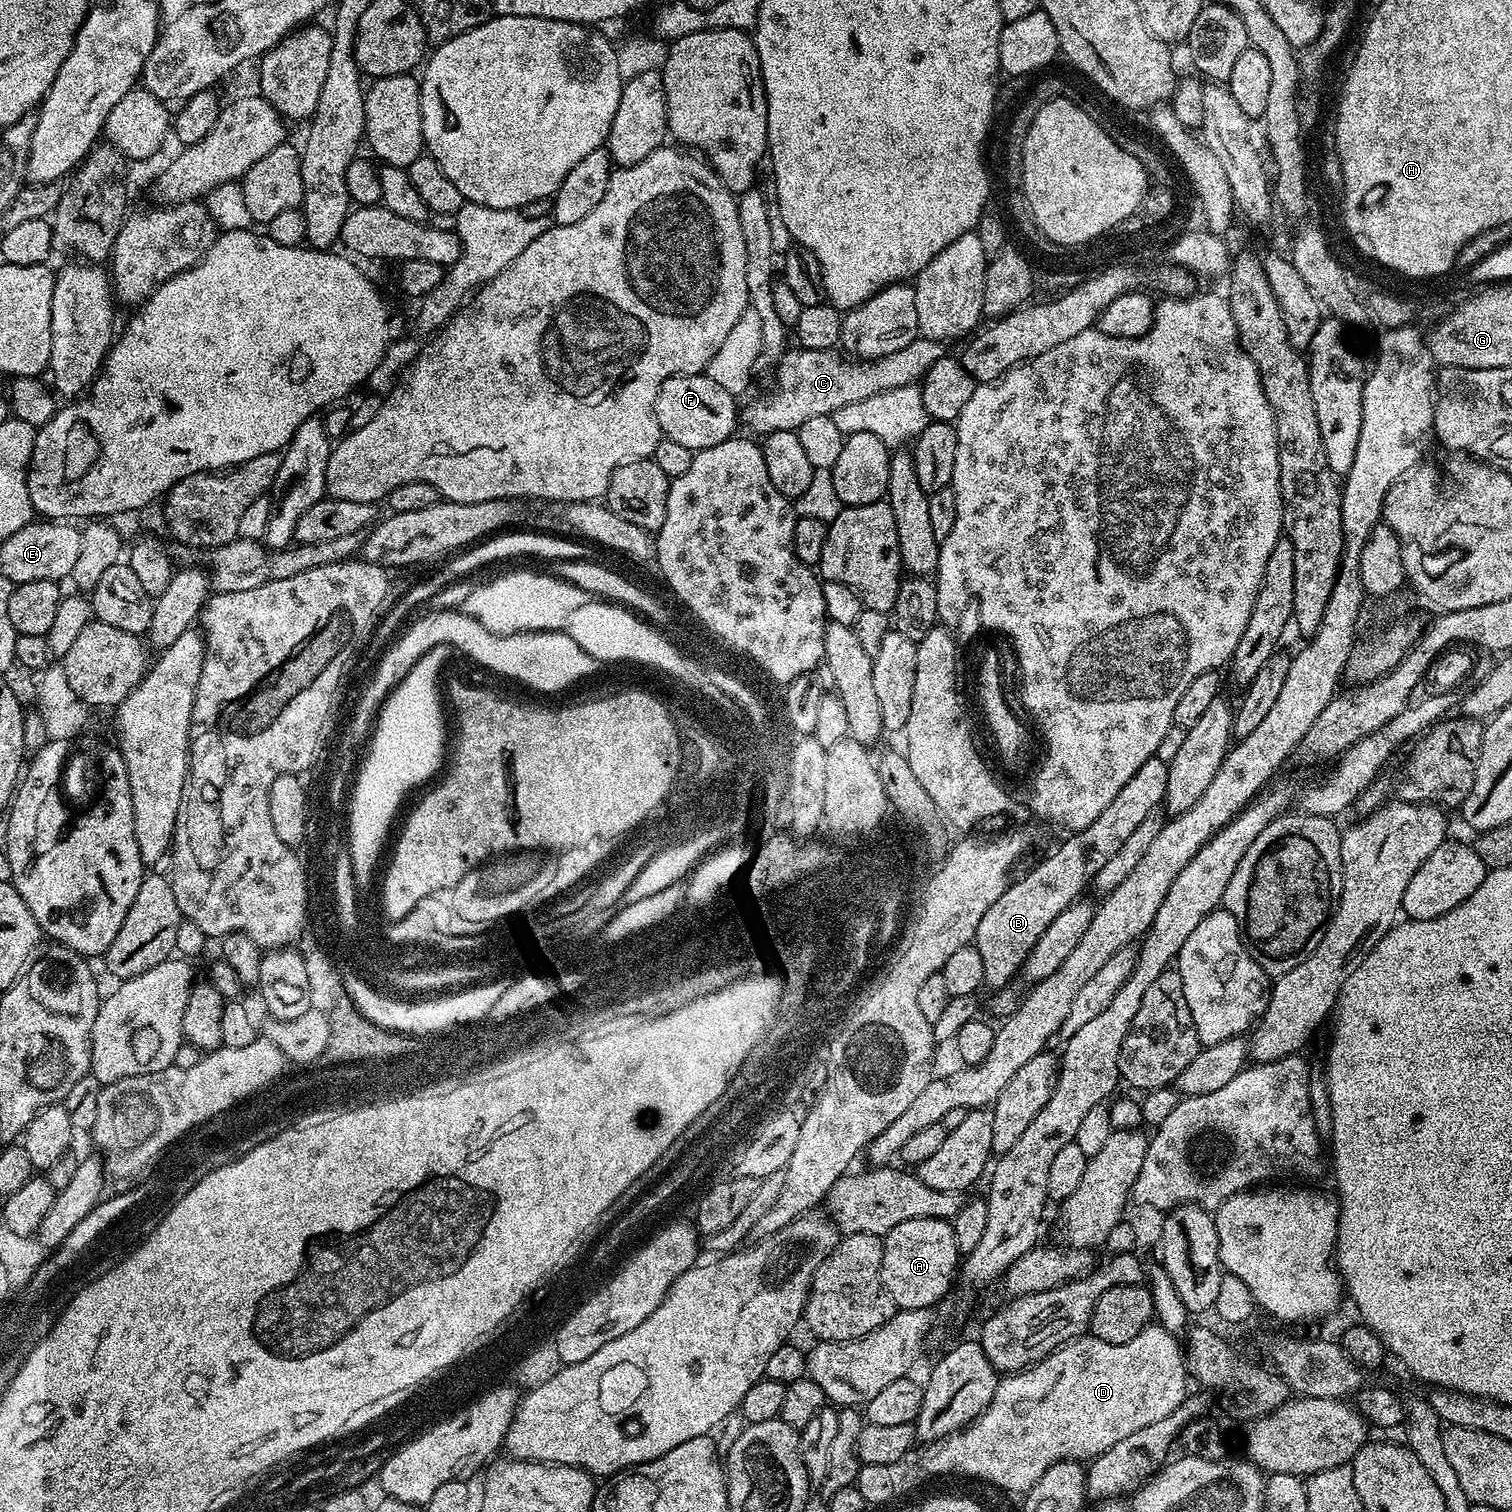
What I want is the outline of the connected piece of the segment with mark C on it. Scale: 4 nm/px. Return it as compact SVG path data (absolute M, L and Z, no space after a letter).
M923 338L877 360L857 360L836 350L789 347L775 370L776 385L772 392L750 401L745 408L743 405L743 427L745 424L749 433L760 432L759 434L778 430L795 432L802 426L802 422L807 422L810 418L831 416L842 410L842 406L850 406L850 402L862 402L866 398L874 398L874 394L923 380L926 370L930 370L930 366L934 366L934 362L945 355L946 348L941 341Z

